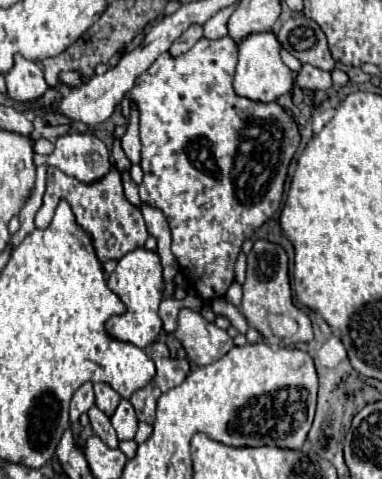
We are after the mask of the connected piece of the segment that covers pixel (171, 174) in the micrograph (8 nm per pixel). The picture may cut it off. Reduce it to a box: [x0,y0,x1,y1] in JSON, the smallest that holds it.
[130,35,300,299]

